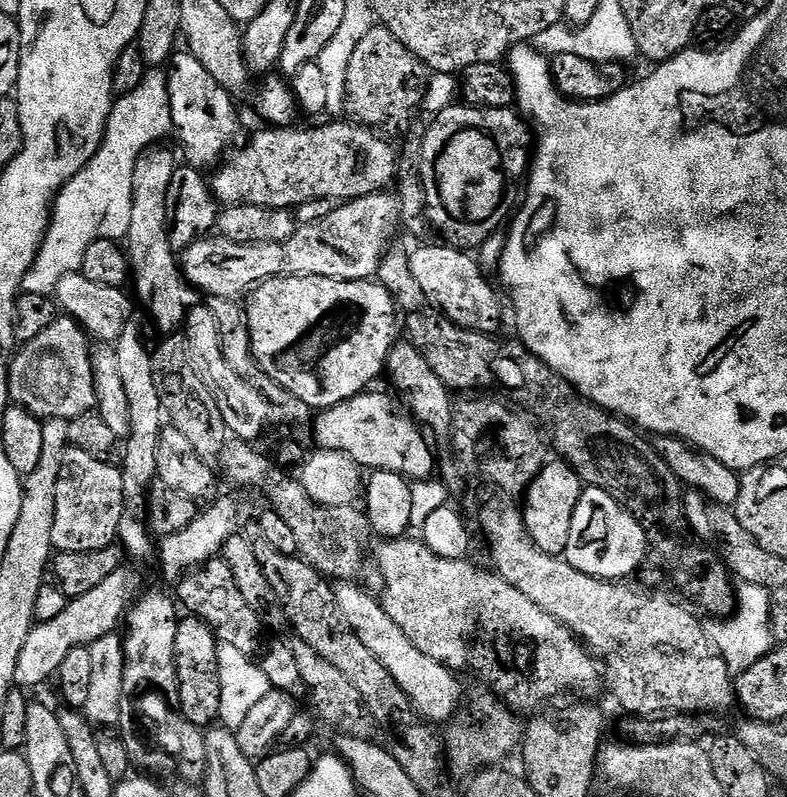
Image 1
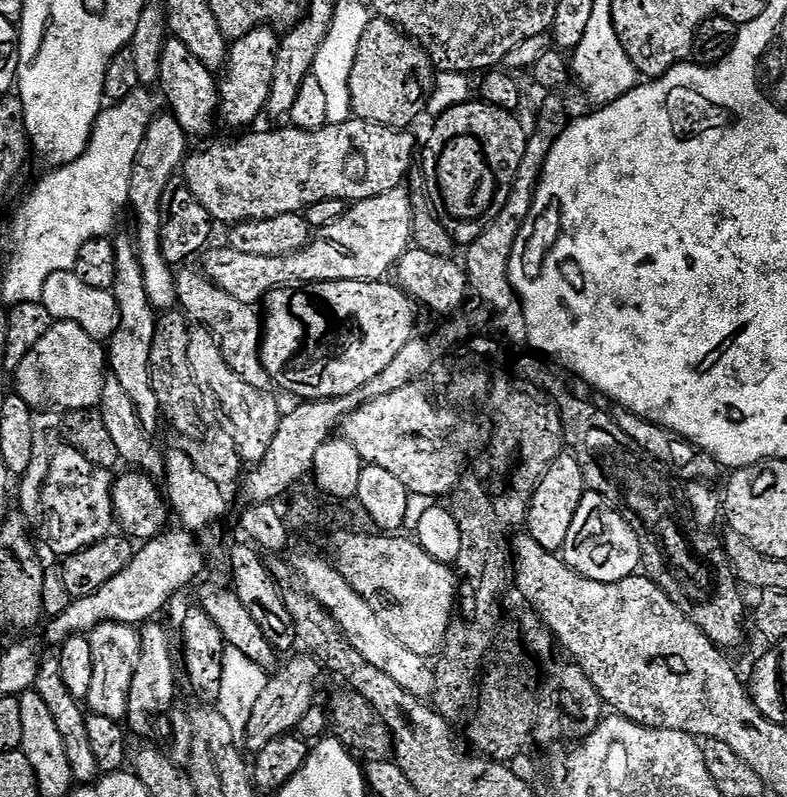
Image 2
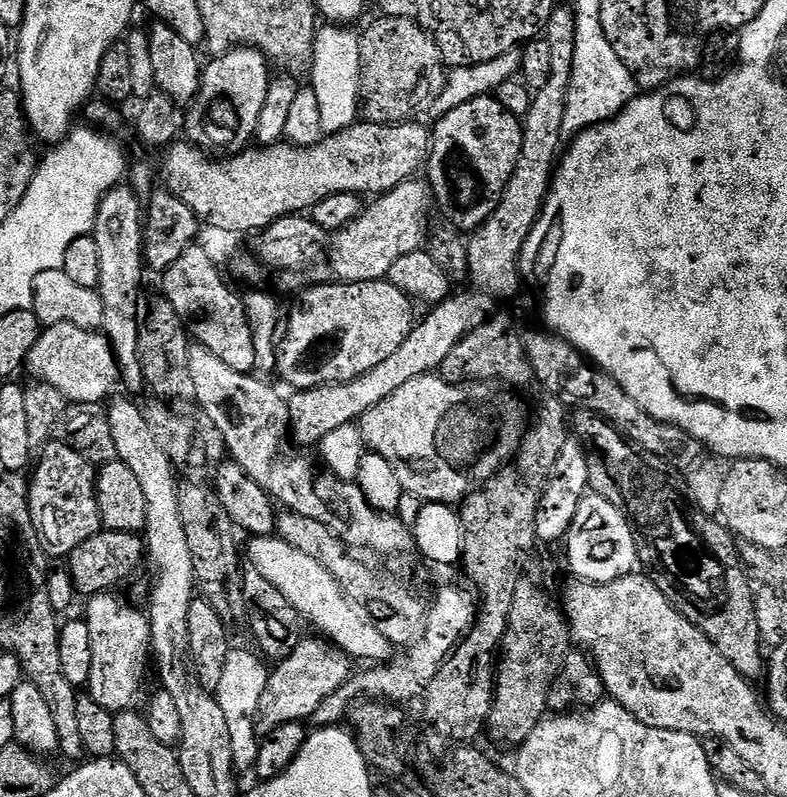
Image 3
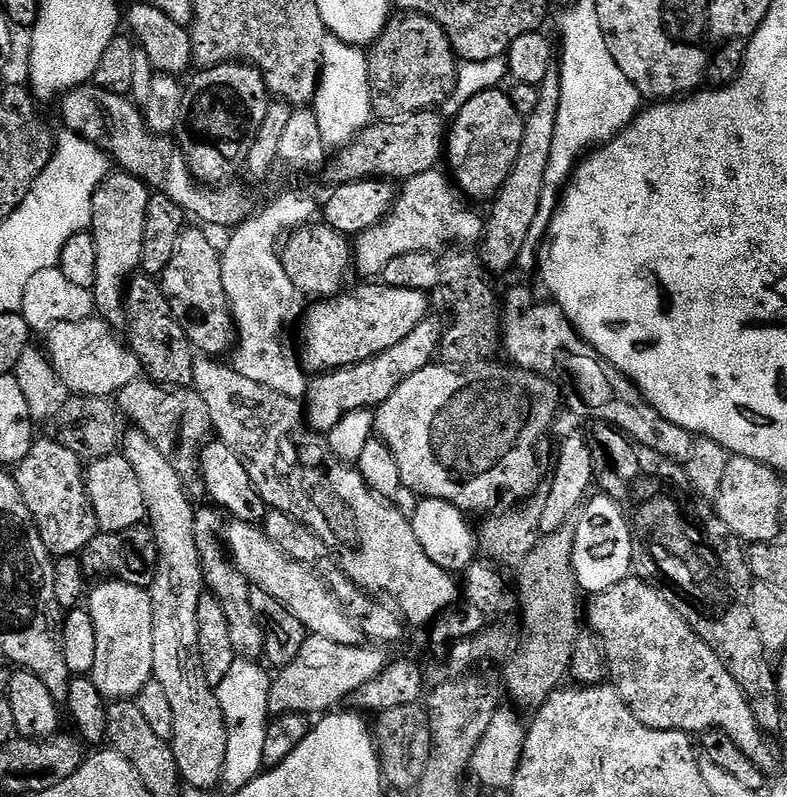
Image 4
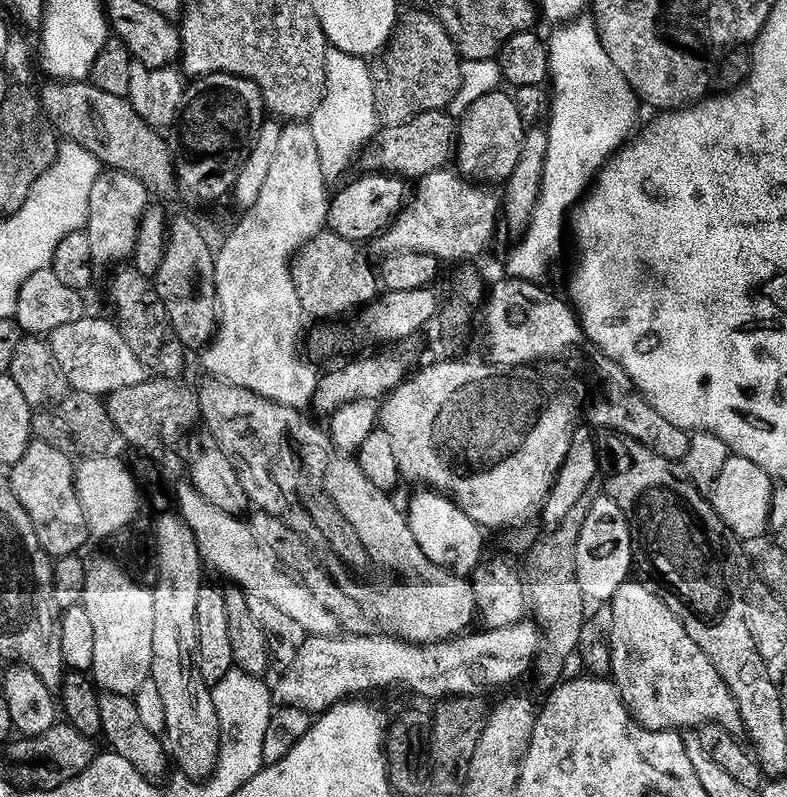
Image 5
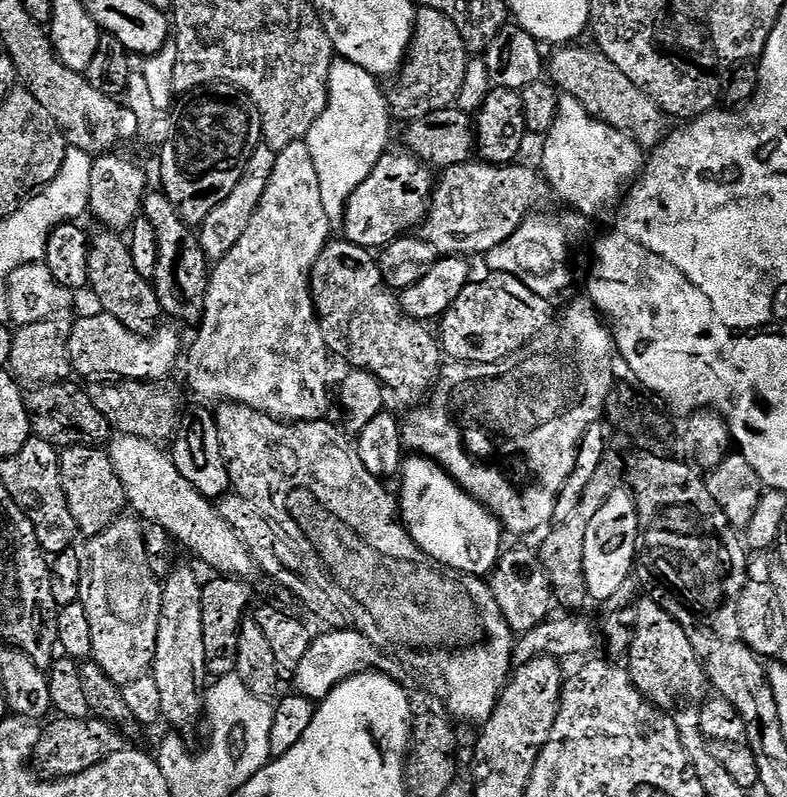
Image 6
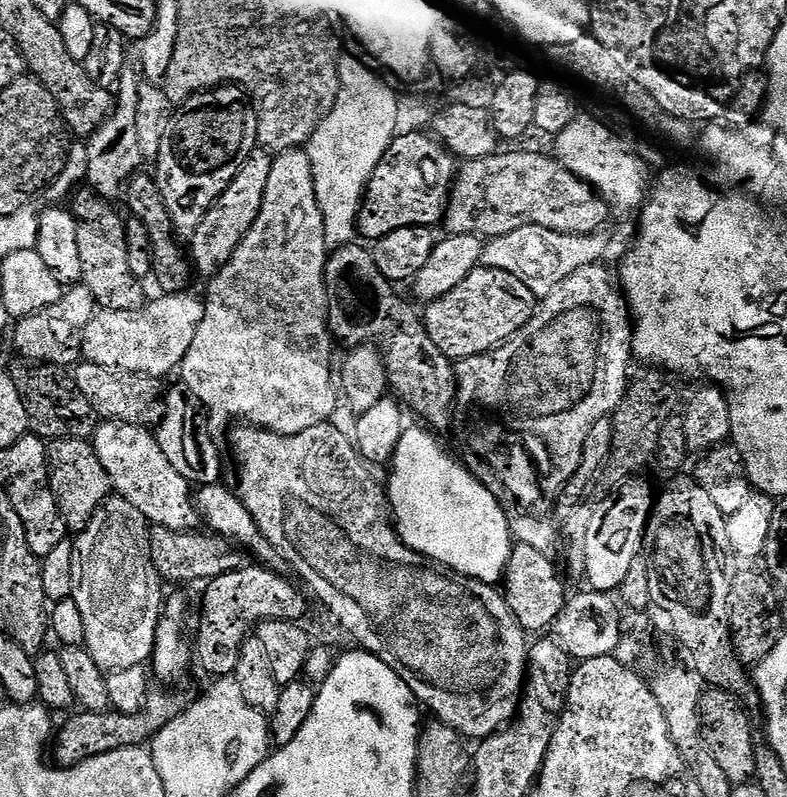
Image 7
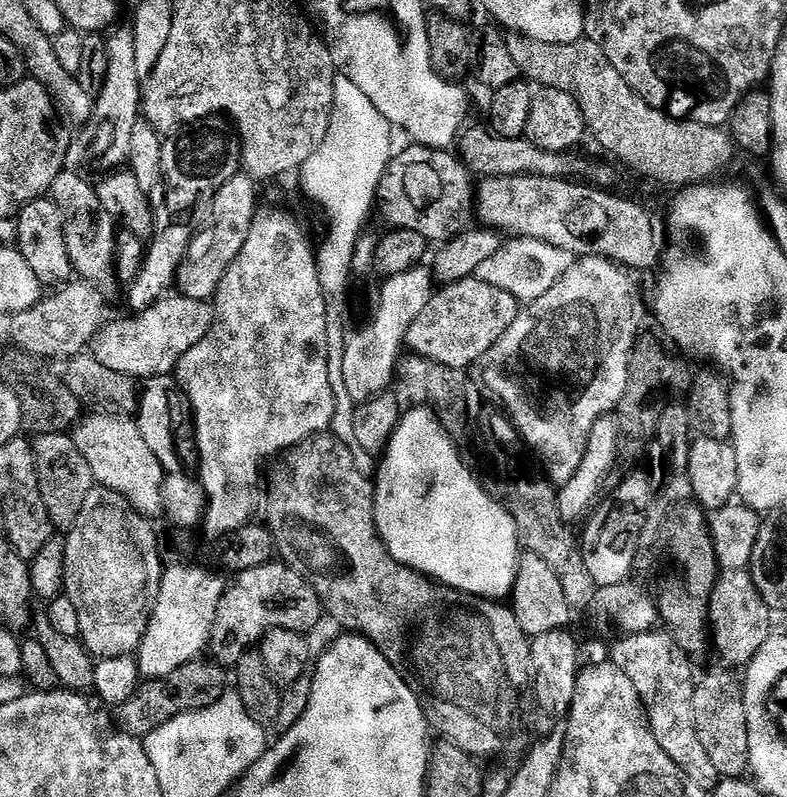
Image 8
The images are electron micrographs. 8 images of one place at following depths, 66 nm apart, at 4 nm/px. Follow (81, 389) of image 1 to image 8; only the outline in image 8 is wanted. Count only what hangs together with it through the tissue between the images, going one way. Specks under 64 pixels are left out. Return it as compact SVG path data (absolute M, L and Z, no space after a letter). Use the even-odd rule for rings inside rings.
M168 294L152 307L134 316L134 320L105 323L97 332L94 355L102 366L133 378L172 376L179 362L212 329L214 308L209 301L191 300L179 294Z

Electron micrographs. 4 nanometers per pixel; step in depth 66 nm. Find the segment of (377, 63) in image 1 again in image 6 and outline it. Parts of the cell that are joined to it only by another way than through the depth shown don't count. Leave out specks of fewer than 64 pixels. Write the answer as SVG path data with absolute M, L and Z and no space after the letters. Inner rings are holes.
M421 7L412 26L412 40L399 69L396 93L390 96L391 115L403 122L411 122L431 112L453 107L466 80L469 61L470 49L462 34L458 34L454 22L438 10Z

